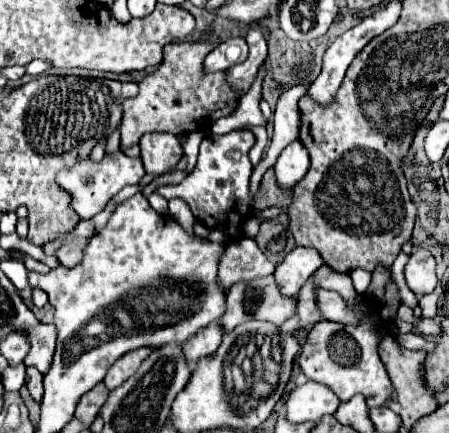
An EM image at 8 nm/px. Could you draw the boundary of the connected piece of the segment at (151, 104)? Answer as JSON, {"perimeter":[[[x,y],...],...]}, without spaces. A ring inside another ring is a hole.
{"perimeter":[[[203,36],[193,42],[171,42],[163,48],[161,66],[143,76],[139,82],[139,94],[135,98],[123,102],[123,120],[119,128],[121,148],[137,144],[147,132],[205,132],[215,120],[235,112],[241,96],[227,84],[227,74],[203,72],[203,60],[217,44],[219,40]]]}

